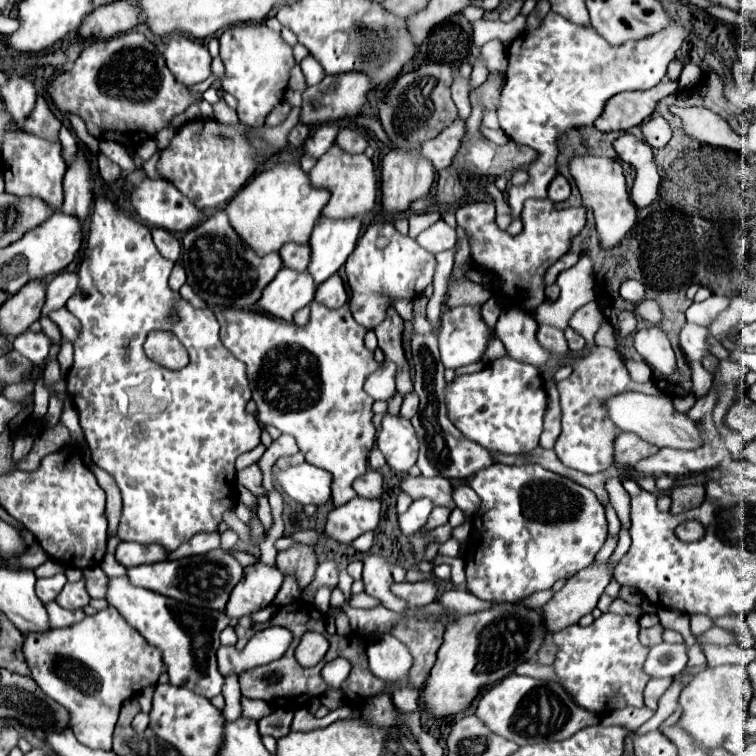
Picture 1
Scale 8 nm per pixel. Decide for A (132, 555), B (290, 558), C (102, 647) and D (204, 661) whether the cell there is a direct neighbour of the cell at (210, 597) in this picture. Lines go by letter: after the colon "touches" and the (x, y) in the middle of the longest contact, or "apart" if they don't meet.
A: touches (147, 563)
B: apart
C: apart
D: touches (171, 597)

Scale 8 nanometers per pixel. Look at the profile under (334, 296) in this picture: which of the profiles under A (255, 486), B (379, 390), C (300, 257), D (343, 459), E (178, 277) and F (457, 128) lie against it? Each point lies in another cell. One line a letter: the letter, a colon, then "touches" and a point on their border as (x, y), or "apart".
A: apart
B: apart
C: apart
D: touches (327, 306)
E: apart
F: apart

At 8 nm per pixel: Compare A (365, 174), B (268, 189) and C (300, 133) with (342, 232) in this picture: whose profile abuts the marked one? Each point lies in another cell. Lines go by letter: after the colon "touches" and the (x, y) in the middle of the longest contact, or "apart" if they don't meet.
A: touches (342, 218)
B: touches (312, 229)
C: apart

